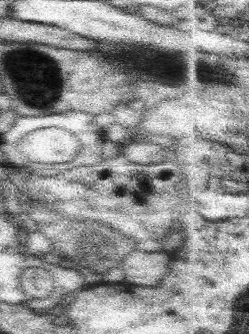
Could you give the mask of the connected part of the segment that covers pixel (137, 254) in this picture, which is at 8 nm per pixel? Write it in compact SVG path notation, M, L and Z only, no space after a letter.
M133 251L126 256L121 268L125 271L126 282L135 286L156 287L171 268L172 259L166 251Z

